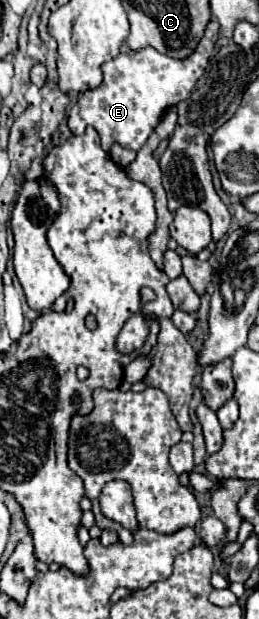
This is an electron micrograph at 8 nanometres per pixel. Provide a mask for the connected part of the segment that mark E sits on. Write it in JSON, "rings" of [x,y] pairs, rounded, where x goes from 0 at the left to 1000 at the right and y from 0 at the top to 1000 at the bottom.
{"rings":[[[815,29],[792,42],[792,58],[768,65],[753,84],[707,97],[645,94],[583,74],[560,74],[529,84],[467,84],[459,90],[390,107],[398,132],[367,145],[328,145],[305,155],[297,168],[274,174],[259,187],[266,210],[282,216],[320,216],[336,204],[359,204],[390,220],[398,242],[413,246],[444,229],[490,242],[537,242],[568,229],[583,210],[598,210],[598,204],[629,191],[637,178],[737,155],[761,129],[807,107],[807,90],[830,78],[838,61],[846,36]]]}

